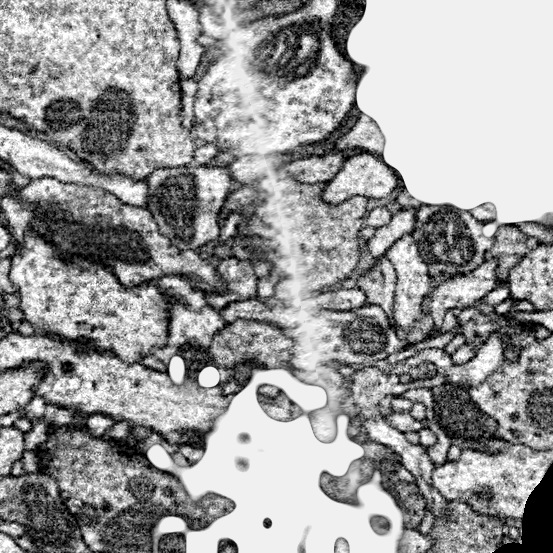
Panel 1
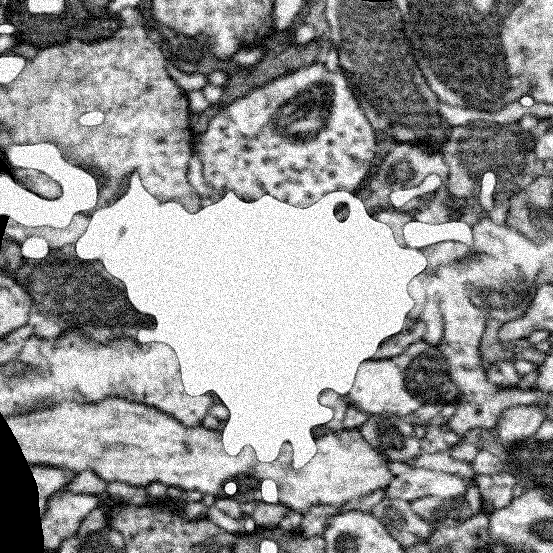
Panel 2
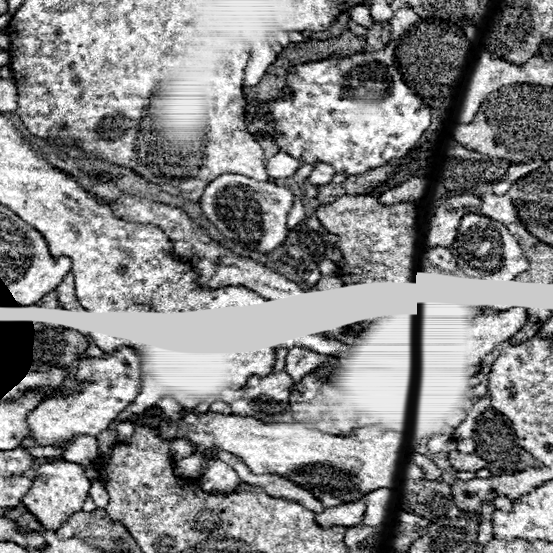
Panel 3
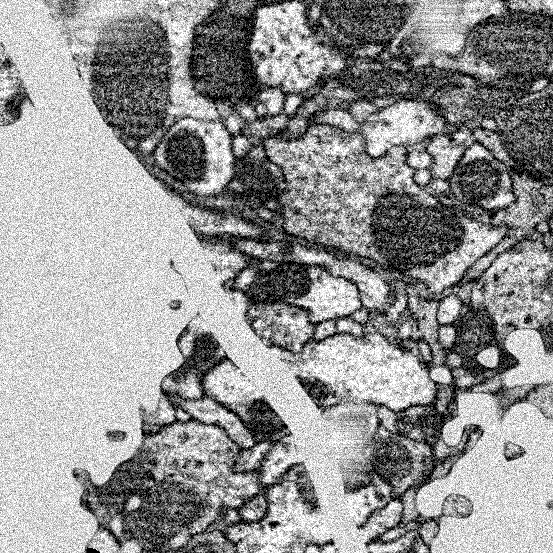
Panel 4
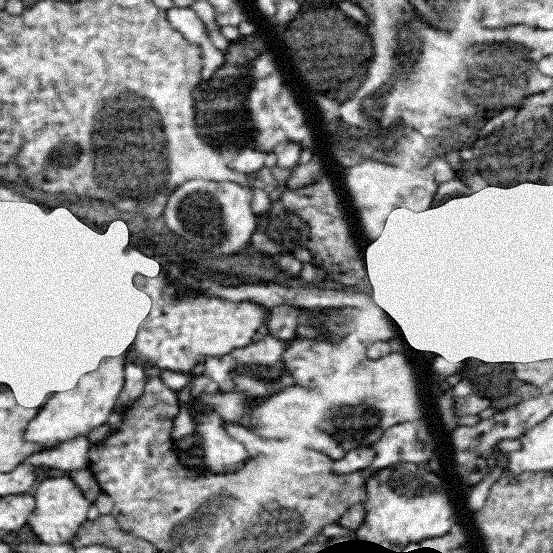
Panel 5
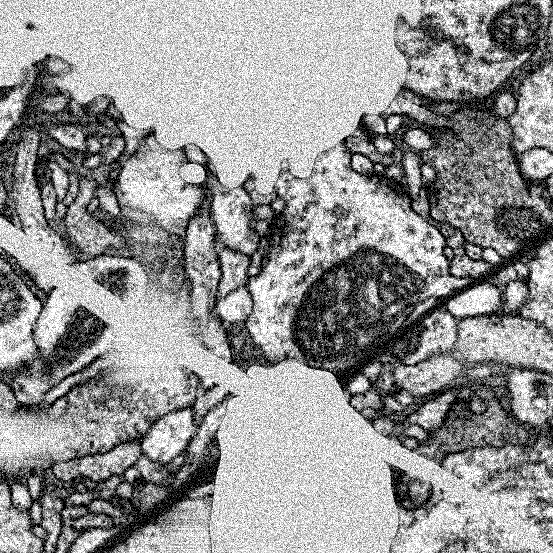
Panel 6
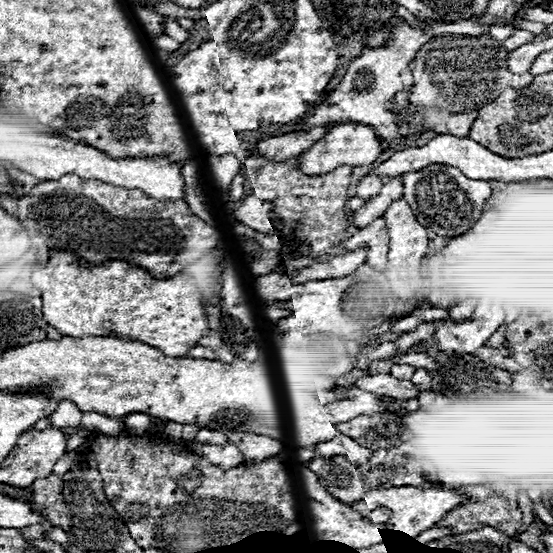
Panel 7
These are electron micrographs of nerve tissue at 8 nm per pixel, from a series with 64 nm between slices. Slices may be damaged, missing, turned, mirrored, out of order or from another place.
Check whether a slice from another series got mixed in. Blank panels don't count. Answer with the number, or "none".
6

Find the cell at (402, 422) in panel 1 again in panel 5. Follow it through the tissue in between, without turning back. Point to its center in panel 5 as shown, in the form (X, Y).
(469, 405)

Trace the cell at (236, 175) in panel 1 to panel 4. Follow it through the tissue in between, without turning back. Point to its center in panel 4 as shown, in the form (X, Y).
(274, 100)

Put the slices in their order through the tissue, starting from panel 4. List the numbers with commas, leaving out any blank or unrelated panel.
4, 5, 3, 1, 7, 2

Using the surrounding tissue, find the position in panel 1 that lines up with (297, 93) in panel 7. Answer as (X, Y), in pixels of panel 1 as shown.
(319, 120)

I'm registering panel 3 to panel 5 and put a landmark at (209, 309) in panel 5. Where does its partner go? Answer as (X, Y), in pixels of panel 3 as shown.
(236, 297)

